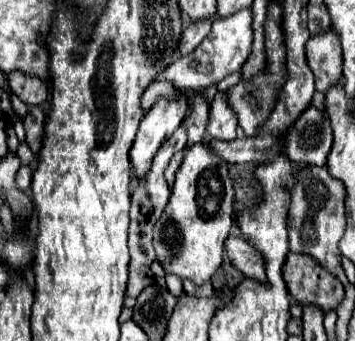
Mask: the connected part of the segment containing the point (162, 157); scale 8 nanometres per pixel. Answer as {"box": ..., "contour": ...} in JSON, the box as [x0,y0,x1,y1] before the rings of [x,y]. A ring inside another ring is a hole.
{"box":[127,126,187,298],"contour":[[[179,126],[177,132],[161,146],[161,150],[153,158],[153,168],[147,174],[143,186],[133,190],[131,196],[131,226],[129,226],[129,252],[131,252],[131,262],[129,262],[129,284],[127,284],[127,296],[137,298],[137,294],[153,282],[153,272],[151,264],[155,260],[155,250],[153,250],[153,226],[157,224],[159,216],[163,214],[163,208],[167,206],[169,200],[169,188],[163,178],[163,170],[167,168],[171,156],[187,146],[187,130],[185,126]]]}

